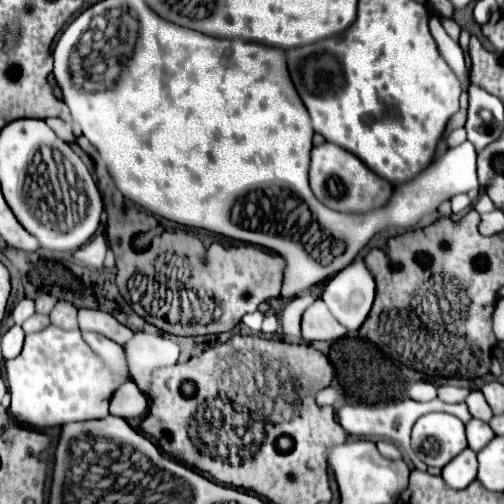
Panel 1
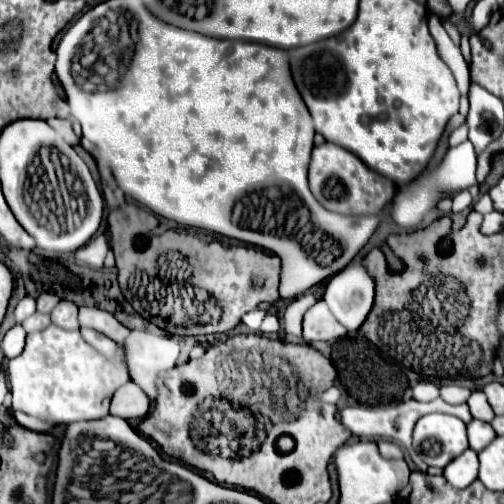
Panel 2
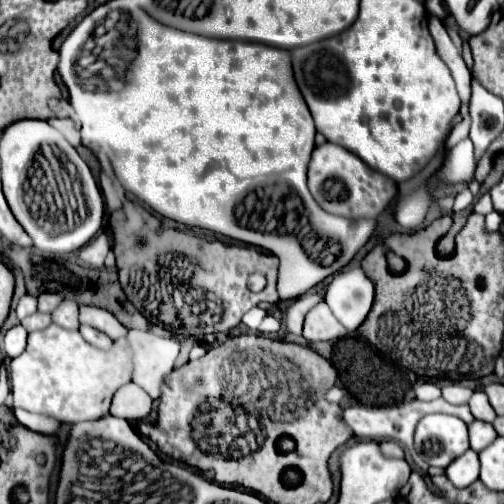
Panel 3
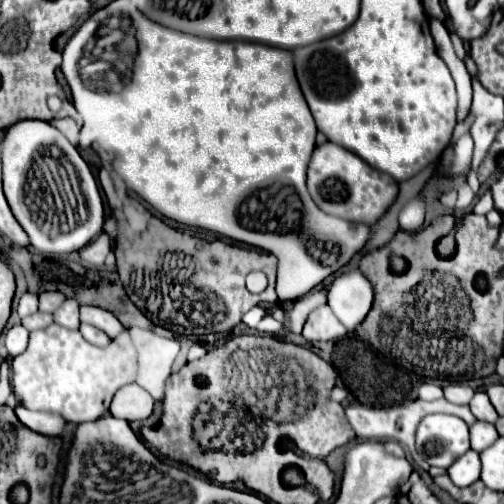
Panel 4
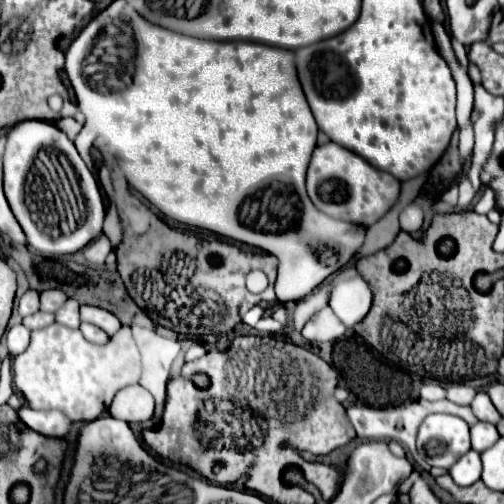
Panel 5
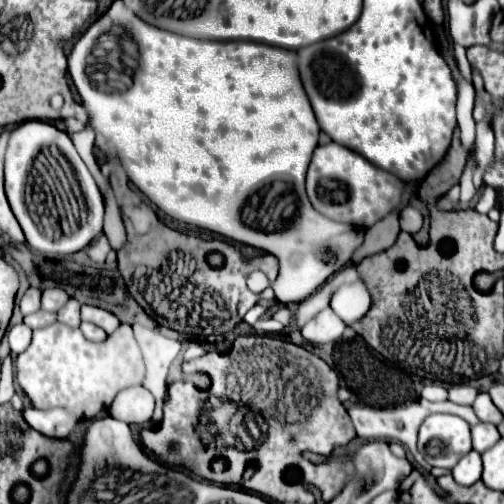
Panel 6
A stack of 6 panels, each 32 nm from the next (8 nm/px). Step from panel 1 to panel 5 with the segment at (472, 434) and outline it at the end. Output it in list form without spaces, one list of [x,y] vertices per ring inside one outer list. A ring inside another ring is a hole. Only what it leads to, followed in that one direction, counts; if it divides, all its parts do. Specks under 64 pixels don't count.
[[[476,422],[470,428],[470,436],[472,436],[472,450],[476,450],[476,452],[484,452],[500,438],[496,426],[488,424],[488,422]]]

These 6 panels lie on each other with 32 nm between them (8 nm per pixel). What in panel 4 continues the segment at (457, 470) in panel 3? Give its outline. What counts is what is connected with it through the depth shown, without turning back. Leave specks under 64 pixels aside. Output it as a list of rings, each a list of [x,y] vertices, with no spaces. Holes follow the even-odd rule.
[[[468,450],[464,456],[460,456],[448,470],[450,480],[458,486],[458,488],[466,488],[470,484],[474,484],[480,478],[480,458],[478,452]]]

